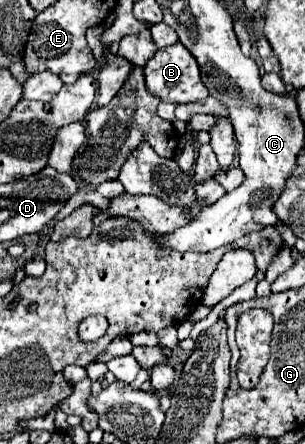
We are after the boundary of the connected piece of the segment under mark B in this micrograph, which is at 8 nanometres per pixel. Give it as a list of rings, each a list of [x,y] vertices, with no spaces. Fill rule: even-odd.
[[[178,41],[170,47],[158,49],[156,55],[146,63],[144,67],[144,77],[150,93],[160,97],[162,101],[176,101],[176,103],[188,103],[188,101],[198,101],[208,97],[208,89],[200,79],[200,67],[194,55]]]

